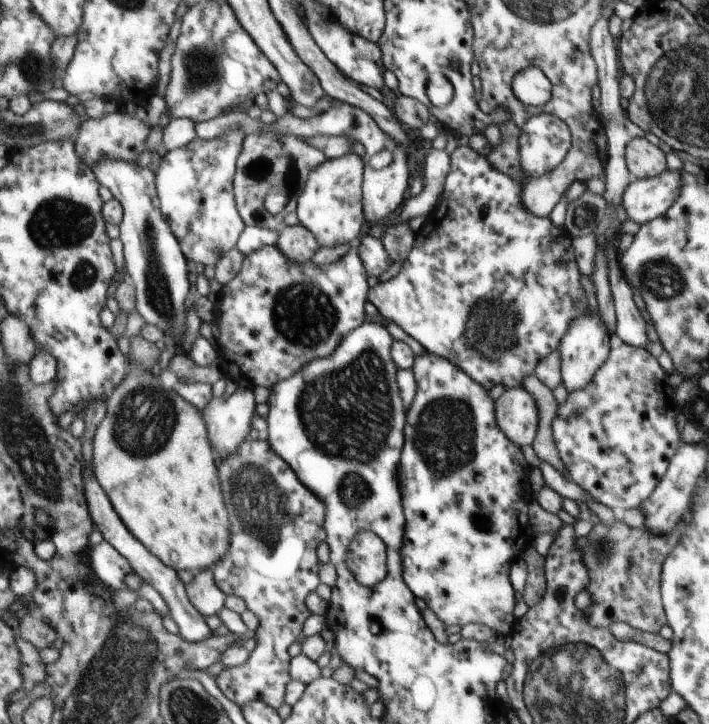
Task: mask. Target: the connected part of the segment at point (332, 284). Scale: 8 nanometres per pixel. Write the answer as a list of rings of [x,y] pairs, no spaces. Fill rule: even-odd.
[[[352,244],[339,260],[325,266],[313,261],[293,262],[277,245],[260,248],[244,258],[237,278],[221,288],[217,300],[218,344],[233,356],[251,387],[271,390],[279,381],[291,378],[312,360],[330,357],[338,348],[339,341],[362,325],[363,304],[369,292],[365,271],[356,244]]]

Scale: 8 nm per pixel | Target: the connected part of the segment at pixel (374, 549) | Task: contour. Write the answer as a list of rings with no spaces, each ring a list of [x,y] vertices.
[[[360,530],[349,540],[345,556],[345,566],[360,584],[371,588],[381,582],[386,571],[386,546],[371,531]]]

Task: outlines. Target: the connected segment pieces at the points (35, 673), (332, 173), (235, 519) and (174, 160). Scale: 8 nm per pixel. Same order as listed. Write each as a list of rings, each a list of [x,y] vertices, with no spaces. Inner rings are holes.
[[[18,638],[18,647],[22,654],[22,675],[25,679],[24,686],[12,697],[11,701],[22,699],[35,682],[41,682],[46,677],[46,664],[39,656],[39,648],[27,642],[24,638]]]
[[[352,151],[323,161],[307,181],[306,189],[298,200],[296,210],[300,224],[306,226],[323,247],[351,244],[361,232],[361,157]]]
[[[247,438],[238,453],[219,464],[218,471],[226,502],[229,502],[226,505],[230,511],[232,531],[230,550],[213,567],[214,577],[226,595],[237,595],[246,600],[248,609],[259,617],[260,625],[255,632],[256,646],[248,661],[233,668],[224,667],[215,680],[224,696],[240,707],[251,701],[263,701],[273,708],[281,708],[286,703],[287,685],[293,679],[289,676],[289,664],[292,661],[289,646],[295,646],[295,640],[301,636],[303,626],[307,626],[307,618],[312,612],[306,600],[315,595],[315,590],[322,583],[321,559],[317,556],[317,548],[326,537],[323,530],[323,499],[306,486],[294,467],[275,452],[268,439]]]
[[[233,131],[213,141],[197,138],[190,145],[168,151],[161,158],[155,179],[162,211],[170,221],[182,251],[195,263],[215,267],[223,255],[237,248],[247,228],[234,193],[238,158],[242,156],[246,137],[243,131]]]

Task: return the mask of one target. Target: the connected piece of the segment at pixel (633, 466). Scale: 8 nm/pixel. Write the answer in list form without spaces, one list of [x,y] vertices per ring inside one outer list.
[[[616,343],[590,385],[568,393],[565,402],[557,405],[551,428],[557,454],[569,473],[569,480],[585,489],[596,502],[621,514],[627,509],[639,508],[665,476],[669,458],[673,458],[679,446],[679,434],[673,418],[673,389],[669,388],[668,375],[659,367],[657,359],[643,347]]]

